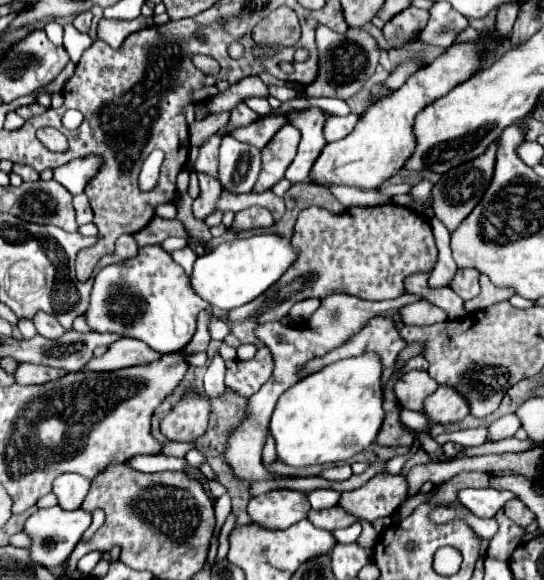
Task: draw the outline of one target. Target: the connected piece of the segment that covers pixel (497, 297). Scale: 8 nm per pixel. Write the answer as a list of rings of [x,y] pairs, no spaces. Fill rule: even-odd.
[[[480,275],[481,292],[473,300],[466,301],[464,307],[468,313],[486,310],[488,307],[509,299],[515,293],[513,289],[496,287],[486,275]]]

